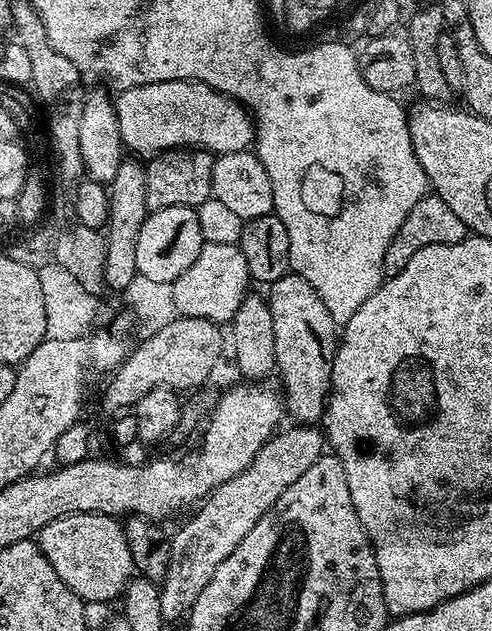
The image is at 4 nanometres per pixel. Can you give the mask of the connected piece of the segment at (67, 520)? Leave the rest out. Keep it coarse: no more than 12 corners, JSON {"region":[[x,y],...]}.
{"region":[[96,512],[37,533],[86,603],[118,601],[136,571],[124,525]]}

